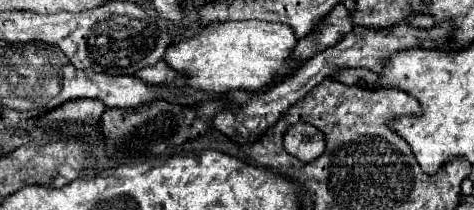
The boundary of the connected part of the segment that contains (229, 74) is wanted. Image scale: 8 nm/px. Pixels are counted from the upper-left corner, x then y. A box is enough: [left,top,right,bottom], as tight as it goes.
[165,20,297,90]

